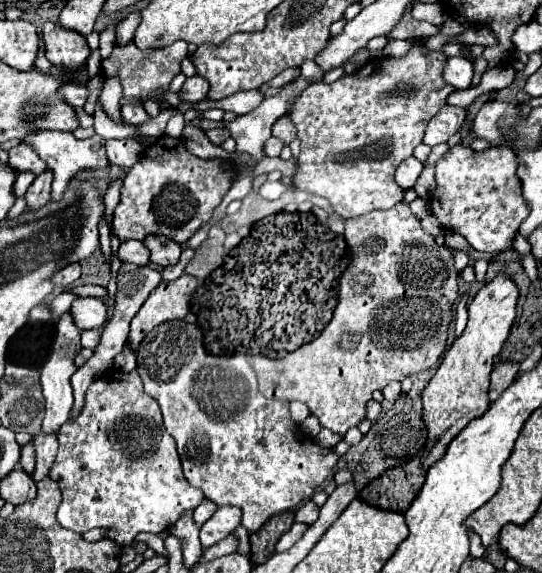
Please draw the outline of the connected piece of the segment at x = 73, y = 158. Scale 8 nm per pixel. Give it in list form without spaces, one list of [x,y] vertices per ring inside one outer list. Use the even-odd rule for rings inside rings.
[[[39,131],[39,133],[31,133],[25,139],[29,145],[35,147],[35,151],[39,153],[39,157],[49,165],[49,169],[53,171],[53,189],[51,189],[51,199],[59,201],[67,189],[67,183],[85,169],[95,169],[101,171],[109,165],[107,153],[105,153],[105,139],[99,135],[93,135],[85,141],[73,137],[73,133],[65,133],[65,131]]]

